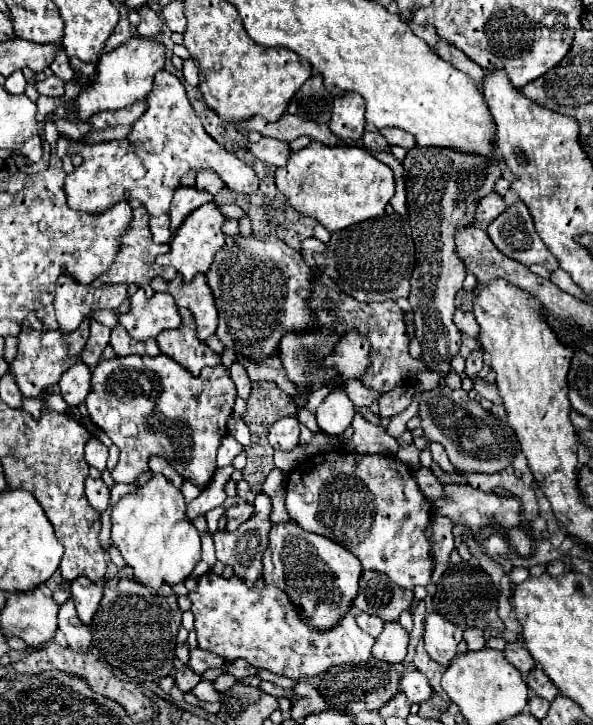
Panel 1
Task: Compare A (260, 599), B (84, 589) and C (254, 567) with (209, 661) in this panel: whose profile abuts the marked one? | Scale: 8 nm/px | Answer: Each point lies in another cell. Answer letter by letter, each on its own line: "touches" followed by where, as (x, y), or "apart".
A: touches (213, 653)
B: apart
C: apart

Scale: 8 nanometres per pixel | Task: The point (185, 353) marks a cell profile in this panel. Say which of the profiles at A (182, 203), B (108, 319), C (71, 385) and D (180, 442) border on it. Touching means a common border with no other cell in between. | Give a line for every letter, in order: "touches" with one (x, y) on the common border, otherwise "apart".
A: apart
B: apart
C: apart
D: touches (187, 369)

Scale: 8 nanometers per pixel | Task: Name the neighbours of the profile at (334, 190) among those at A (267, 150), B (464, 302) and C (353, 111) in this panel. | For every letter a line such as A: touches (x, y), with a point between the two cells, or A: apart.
A: touches (286, 162)
B: apart
C: touches (349, 144)

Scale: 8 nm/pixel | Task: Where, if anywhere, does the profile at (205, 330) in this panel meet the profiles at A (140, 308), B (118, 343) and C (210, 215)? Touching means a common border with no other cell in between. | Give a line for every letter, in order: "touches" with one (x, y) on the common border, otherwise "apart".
A: touches (173, 299)
B: apart
C: touches (191, 279)

